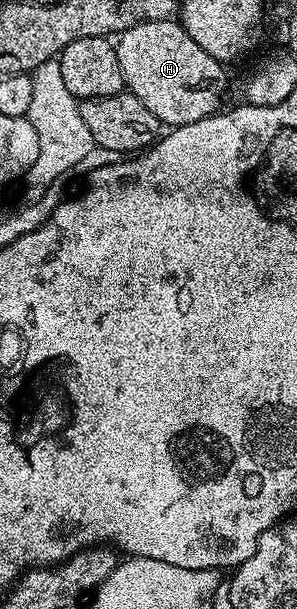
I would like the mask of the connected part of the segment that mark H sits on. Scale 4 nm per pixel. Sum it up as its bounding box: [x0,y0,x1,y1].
[116,20,226,127]

